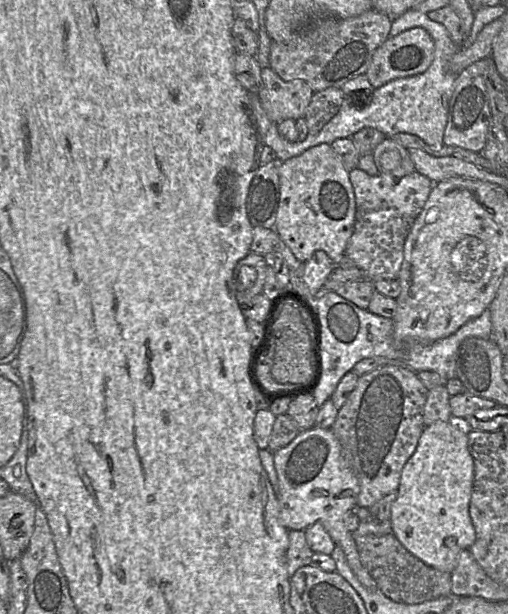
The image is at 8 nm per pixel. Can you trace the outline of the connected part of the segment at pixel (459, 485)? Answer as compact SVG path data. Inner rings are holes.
M453 419L425 426L414 453L402 469L397 497L391 507L392 534L425 564L452 573L459 554L469 550L476 539L469 515L473 480L474 463L468 449L467 429Z

